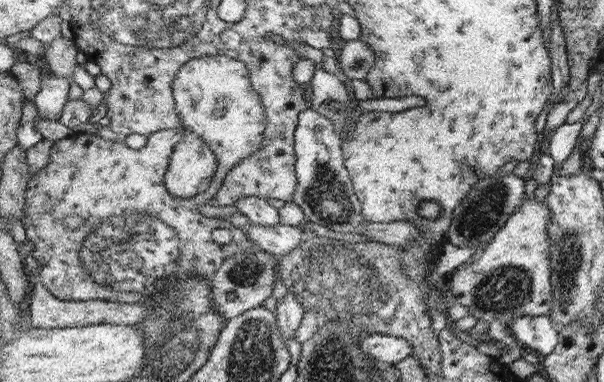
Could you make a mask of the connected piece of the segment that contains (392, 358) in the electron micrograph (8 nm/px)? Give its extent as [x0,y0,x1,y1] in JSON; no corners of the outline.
[361,333,413,365]

